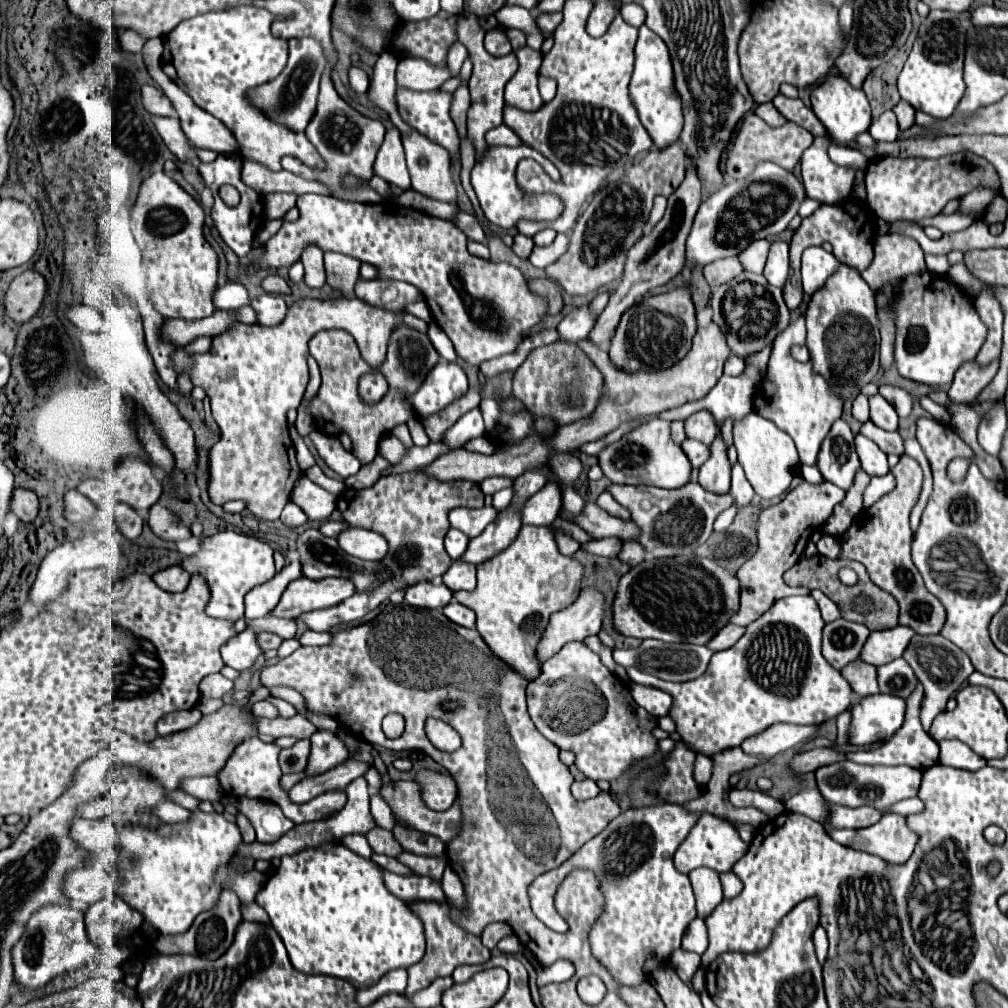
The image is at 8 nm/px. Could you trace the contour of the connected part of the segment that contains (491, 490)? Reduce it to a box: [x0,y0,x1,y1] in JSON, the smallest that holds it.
[481,476,513,494]

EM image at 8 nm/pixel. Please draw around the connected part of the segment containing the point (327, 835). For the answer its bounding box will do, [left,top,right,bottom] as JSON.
[239,778,377,860]

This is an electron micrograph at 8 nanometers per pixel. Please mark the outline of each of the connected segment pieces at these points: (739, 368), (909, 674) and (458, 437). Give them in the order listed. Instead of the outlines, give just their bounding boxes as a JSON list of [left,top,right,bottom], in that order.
[[725,354,745,376],[877,658,919,698],[443,408,485,448]]

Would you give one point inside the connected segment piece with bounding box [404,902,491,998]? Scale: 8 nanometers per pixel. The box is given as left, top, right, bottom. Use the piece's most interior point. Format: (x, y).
(448, 945)

